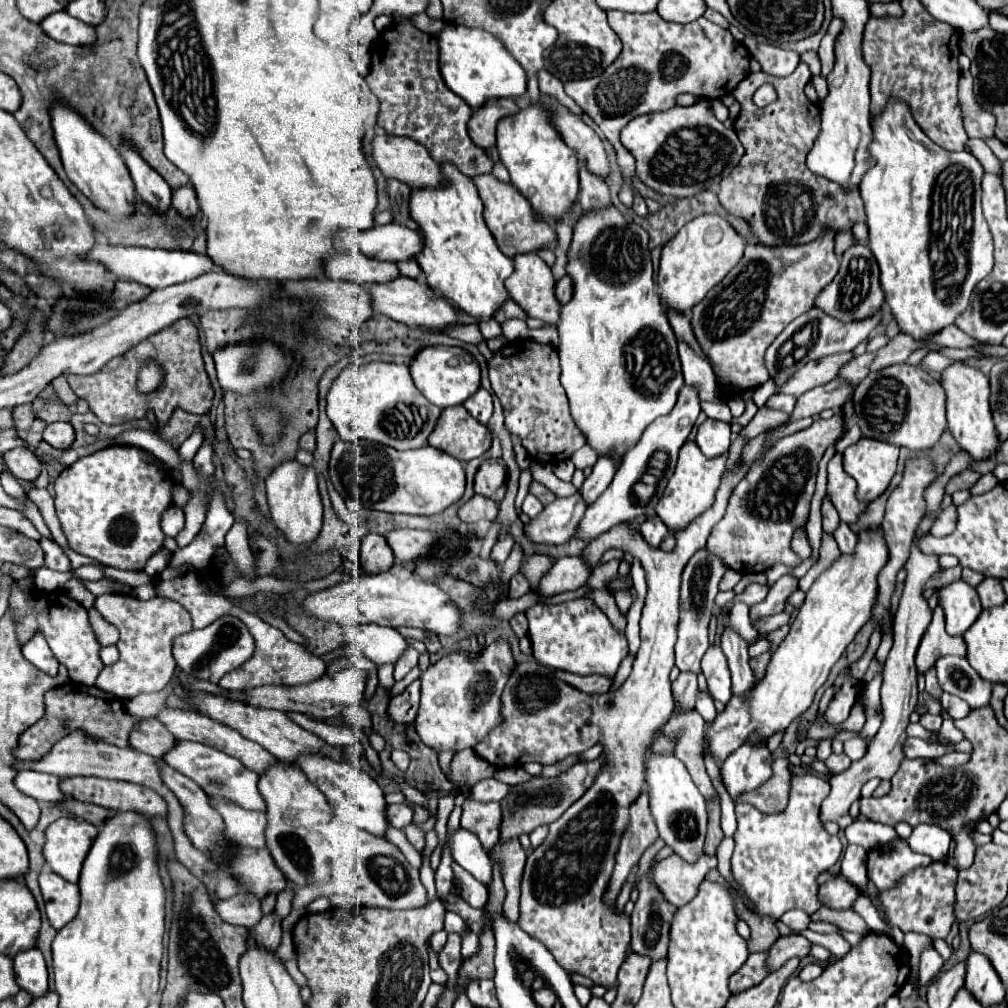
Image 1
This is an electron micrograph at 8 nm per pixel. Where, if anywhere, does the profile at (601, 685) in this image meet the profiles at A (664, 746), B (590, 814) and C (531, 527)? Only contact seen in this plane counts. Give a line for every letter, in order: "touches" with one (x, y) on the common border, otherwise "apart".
A: apart
B: touches (577, 687)
C: apart

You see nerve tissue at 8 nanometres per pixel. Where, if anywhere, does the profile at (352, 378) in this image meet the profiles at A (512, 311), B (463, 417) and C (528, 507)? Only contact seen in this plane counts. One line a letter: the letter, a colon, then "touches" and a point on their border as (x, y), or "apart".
A: apart
B: touches (434, 427)
C: apart

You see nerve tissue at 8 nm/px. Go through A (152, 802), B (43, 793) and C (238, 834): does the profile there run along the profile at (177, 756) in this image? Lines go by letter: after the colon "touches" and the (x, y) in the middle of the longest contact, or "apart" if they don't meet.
A: apart
B: apart
C: touches (236, 804)

